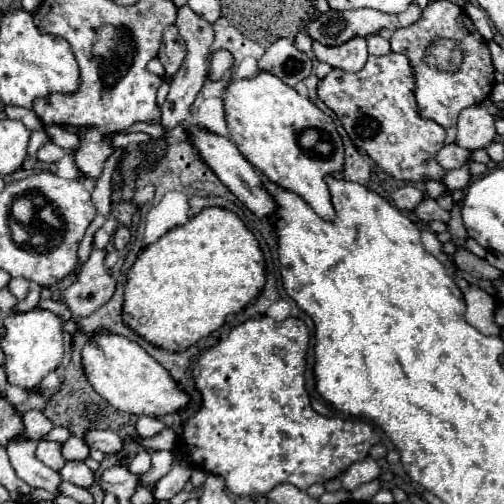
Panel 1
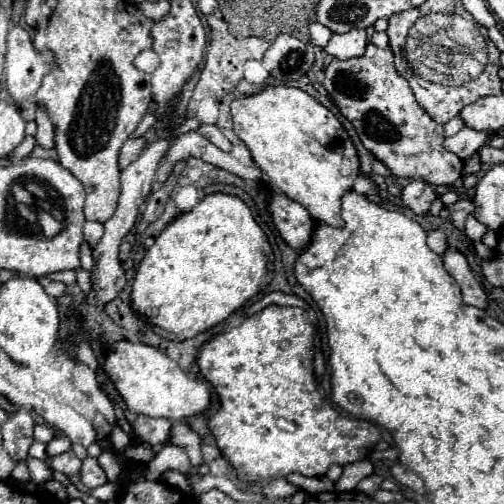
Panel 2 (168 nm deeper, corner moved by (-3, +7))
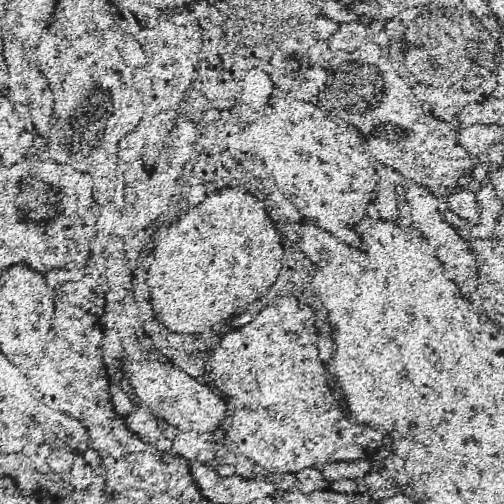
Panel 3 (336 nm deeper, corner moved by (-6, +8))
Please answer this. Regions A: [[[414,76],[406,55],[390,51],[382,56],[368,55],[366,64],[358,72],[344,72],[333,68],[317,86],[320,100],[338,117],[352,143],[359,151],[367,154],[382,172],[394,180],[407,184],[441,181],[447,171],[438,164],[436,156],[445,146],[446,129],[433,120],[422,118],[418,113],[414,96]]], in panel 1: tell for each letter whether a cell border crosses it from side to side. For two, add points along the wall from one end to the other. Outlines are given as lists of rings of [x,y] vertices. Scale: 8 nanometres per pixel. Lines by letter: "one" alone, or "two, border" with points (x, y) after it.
A: one

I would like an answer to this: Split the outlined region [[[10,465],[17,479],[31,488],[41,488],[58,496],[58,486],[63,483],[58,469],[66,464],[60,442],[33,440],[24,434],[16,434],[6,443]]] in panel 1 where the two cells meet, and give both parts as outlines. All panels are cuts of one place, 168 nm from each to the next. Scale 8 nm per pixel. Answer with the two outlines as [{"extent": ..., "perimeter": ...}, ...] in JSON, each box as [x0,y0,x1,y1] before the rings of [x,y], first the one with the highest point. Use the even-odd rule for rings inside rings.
[{"extent":[6,434,63,496],"perimeter":[[[16,434],[6,443],[6,450],[10,465],[14,468],[17,479],[24,481],[31,488],[41,488],[58,496],[58,486],[63,483],[58,471],[47,468],[36,458],[39,440]]]},{"extent":[35,439,66,471],"perimeter":[[[40,439],[35,455],[42,464],[55,471],[62,469],[63,465],[66,464],[66,460],[62,456],[62,444],[60,442]]]}]

